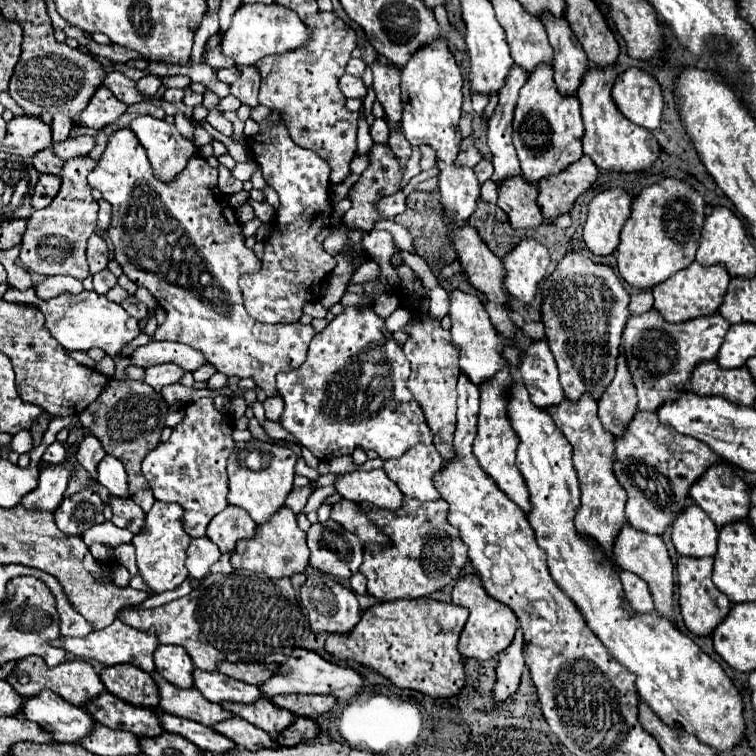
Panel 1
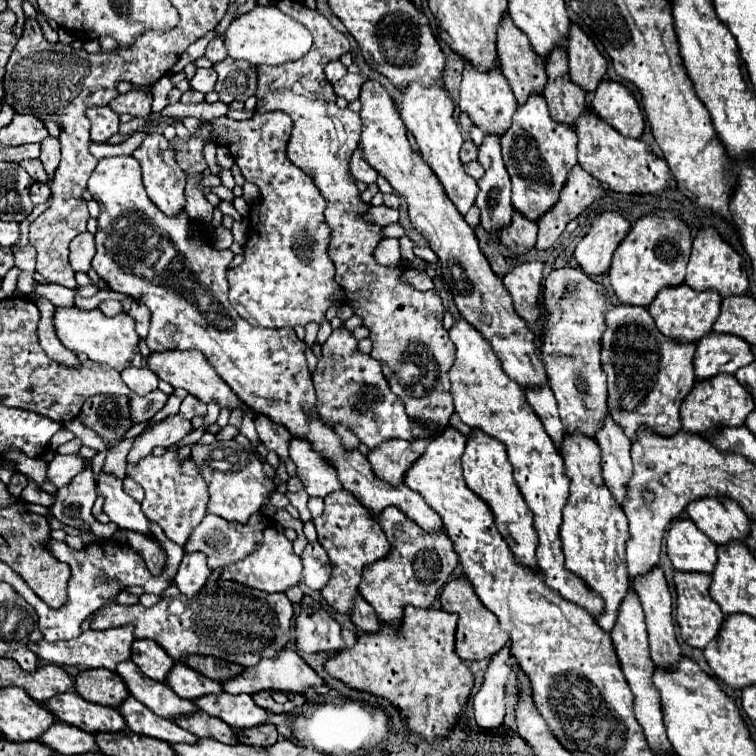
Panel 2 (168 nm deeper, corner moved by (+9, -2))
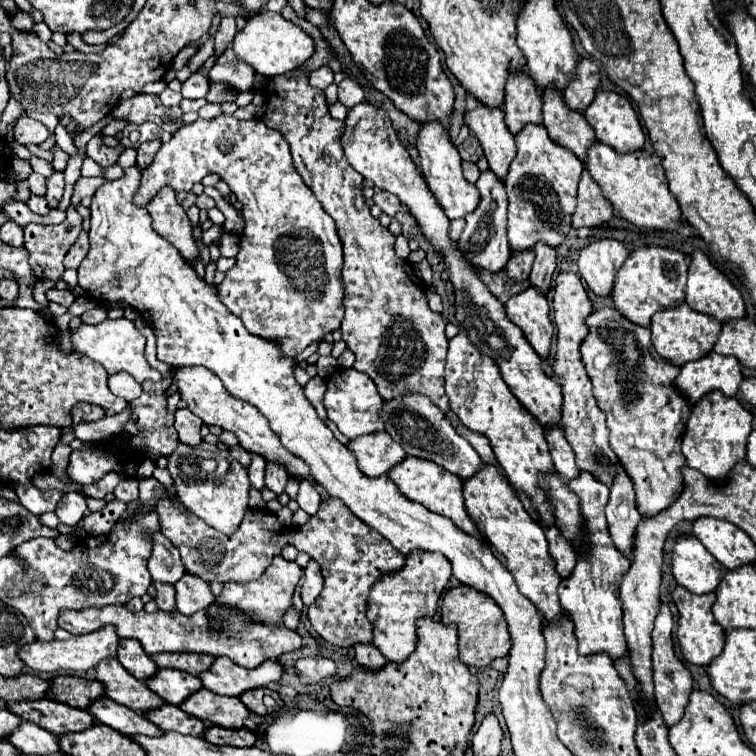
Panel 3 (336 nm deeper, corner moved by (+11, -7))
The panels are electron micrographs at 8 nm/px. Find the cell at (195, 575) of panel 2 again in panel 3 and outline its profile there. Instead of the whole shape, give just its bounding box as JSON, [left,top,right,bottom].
[174,573,214,615]

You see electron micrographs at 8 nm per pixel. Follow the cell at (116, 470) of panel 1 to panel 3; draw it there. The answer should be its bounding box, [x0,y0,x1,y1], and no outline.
[148,531,184,583]

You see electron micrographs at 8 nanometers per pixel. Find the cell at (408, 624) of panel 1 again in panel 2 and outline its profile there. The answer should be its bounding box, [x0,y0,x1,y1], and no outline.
[324,606,474,740]

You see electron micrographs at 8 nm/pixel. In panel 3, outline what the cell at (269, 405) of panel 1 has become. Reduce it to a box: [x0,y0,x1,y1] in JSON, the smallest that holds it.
[266,461,288,493]

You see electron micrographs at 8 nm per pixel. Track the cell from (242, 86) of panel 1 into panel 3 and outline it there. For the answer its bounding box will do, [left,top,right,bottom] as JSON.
[208,45,256,93]

